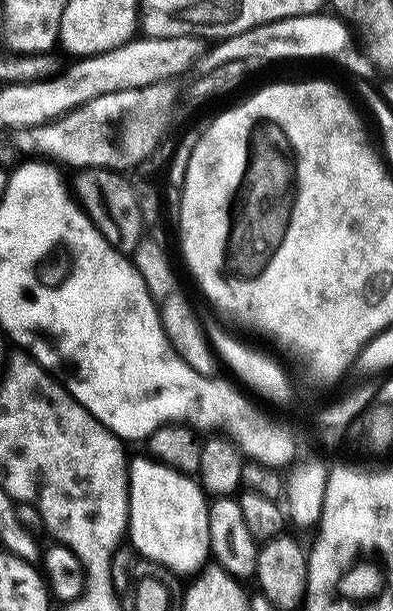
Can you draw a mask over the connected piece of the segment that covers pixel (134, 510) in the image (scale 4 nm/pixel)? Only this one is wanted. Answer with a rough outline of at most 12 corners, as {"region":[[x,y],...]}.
{"region":[[132,456],[129,545],[176,575],[211,557],[194,476]]}

